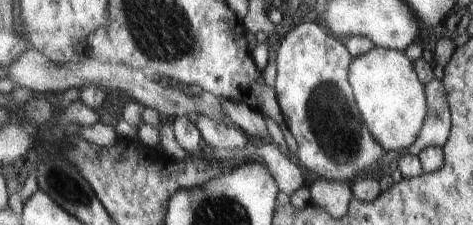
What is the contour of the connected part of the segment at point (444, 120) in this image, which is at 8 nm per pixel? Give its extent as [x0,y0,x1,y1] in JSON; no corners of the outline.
[407,79,450,156]

